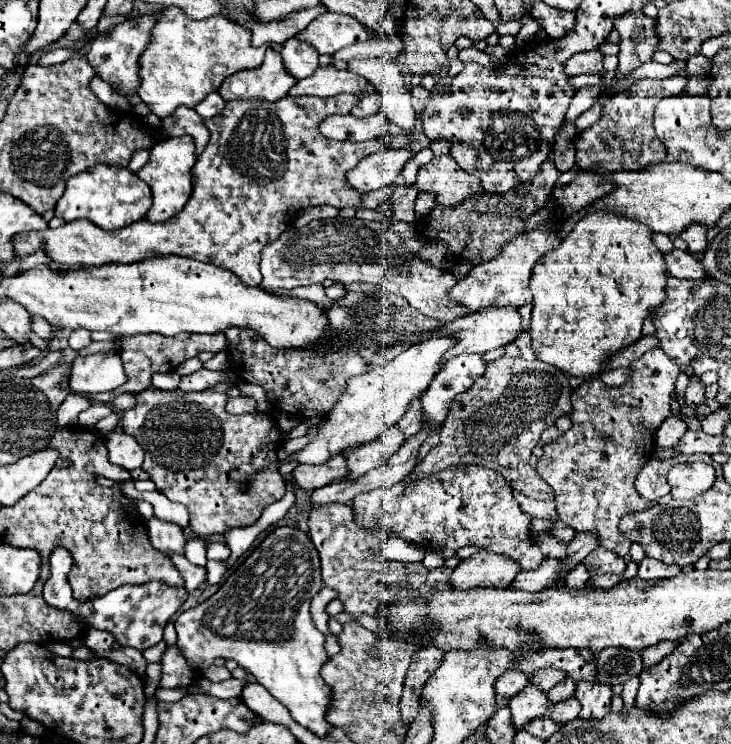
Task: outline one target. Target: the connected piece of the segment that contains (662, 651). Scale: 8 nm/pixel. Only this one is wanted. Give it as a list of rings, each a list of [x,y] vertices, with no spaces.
[[[661,641],[661,645],[651,645],[649,649],[643,649],[641,655],[643,655],[643,663],[645,663],[645,667],[657,665],[663,657],[667,657],[669,653],[673,653],[675,647],[677,647],[675,641]]]

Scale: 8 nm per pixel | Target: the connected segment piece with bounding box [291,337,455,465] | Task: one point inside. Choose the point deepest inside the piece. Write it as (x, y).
(371, 403)

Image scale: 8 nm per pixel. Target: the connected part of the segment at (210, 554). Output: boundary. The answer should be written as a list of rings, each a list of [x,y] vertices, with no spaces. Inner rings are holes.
[[[209,543],[209,549],[207,549],[207,559],[227,561],[227,559],[229,559],[229,547],[227,547],[225,543]]]

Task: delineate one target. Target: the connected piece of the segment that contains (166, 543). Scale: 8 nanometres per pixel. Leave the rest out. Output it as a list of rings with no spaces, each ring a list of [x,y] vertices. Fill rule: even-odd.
[[[151,517],[151,519],[145,521],[145,527],[147,527],[147,533],[149,533],[149,541],[155,549],[183,553],[187,539],[185,539],[183,529],[179,525]]]

